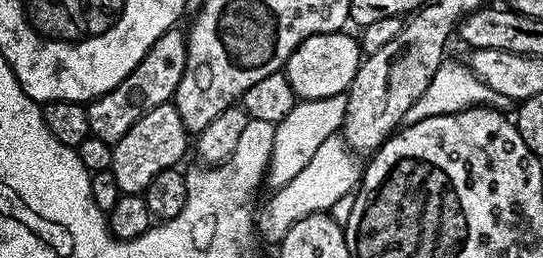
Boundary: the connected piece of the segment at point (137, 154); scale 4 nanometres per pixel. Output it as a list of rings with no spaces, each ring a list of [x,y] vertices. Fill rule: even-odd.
[[[173,101],[160,104],[152,108],[152,112],[140,116],[140,120],[124,132],[122,139],[113,143],[114,155],[109,169],[116,176],[116,184],[123,194],[142,194],[160,172],[175,169],[186,154],[186,141],[188,135]]]

